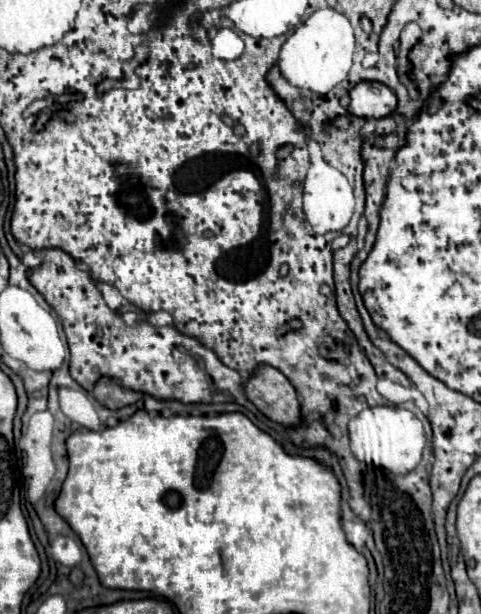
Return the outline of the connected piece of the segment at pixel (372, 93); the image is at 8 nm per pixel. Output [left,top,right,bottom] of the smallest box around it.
[349,82,397,118]

